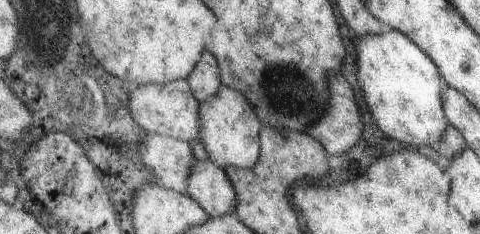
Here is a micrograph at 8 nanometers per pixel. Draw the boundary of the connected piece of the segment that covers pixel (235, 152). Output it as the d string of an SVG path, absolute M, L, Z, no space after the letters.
M222 84L216 94L201 102L199 113L201 116L200 142L214 164L227 169L229 166L251 167L258 162L263 124L245 94Z

